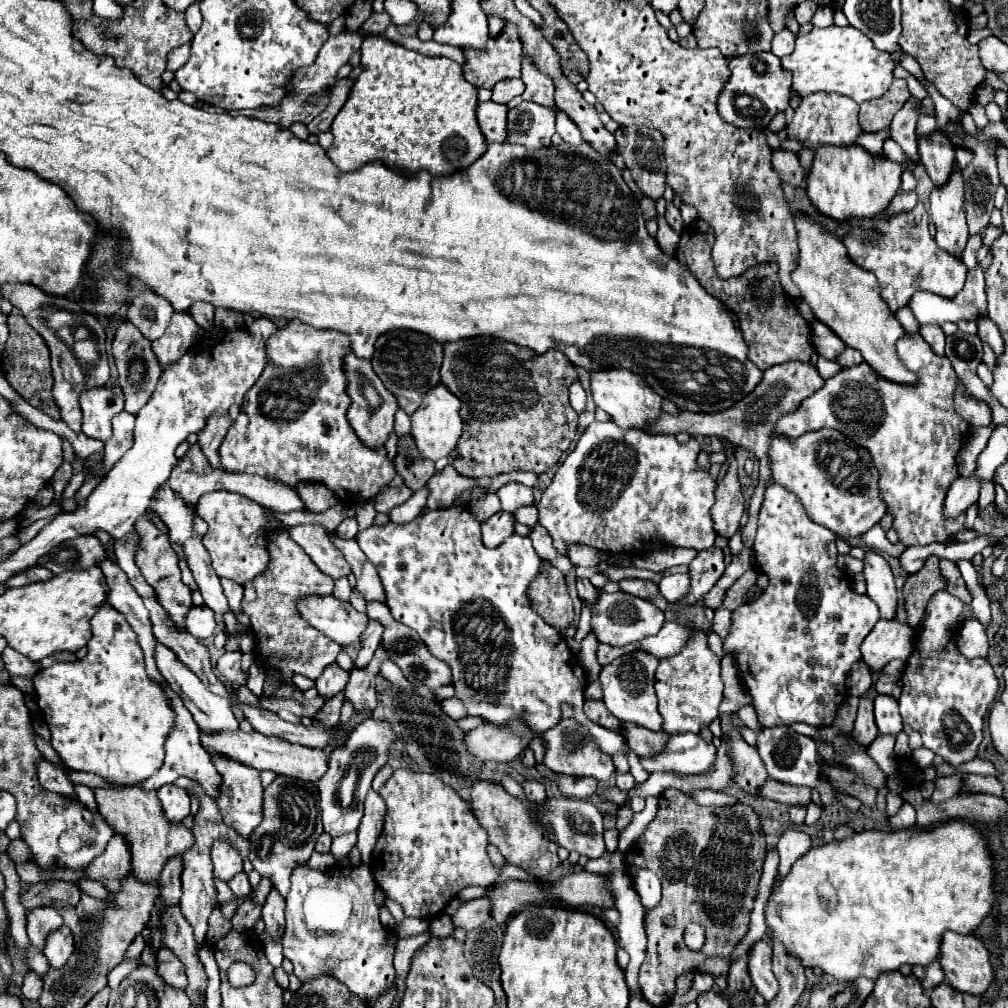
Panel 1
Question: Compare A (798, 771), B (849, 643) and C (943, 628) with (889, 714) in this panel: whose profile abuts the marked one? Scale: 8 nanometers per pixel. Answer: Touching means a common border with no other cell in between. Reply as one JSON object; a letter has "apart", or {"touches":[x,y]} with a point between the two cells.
{"A":"apart","B":"apart","C":{"touches":[900,714]}}

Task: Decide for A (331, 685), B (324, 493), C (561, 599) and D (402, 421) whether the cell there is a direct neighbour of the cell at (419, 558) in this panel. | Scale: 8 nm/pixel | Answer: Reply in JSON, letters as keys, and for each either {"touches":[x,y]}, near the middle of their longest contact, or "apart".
{"A":"apart","B":"apart","C":{"touches":[534,608]},"D":"apart"}

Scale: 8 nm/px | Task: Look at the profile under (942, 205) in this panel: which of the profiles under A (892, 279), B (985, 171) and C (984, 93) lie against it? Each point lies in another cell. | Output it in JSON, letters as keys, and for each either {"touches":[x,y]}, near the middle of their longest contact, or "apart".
{"A":{"touches":[943,249]},"B":{"touches":[964,202]},"C":"apart"}

